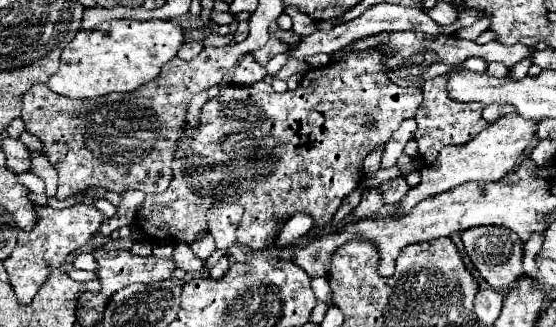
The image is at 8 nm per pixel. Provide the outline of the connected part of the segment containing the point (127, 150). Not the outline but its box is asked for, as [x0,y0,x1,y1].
[22,44,240,198]

